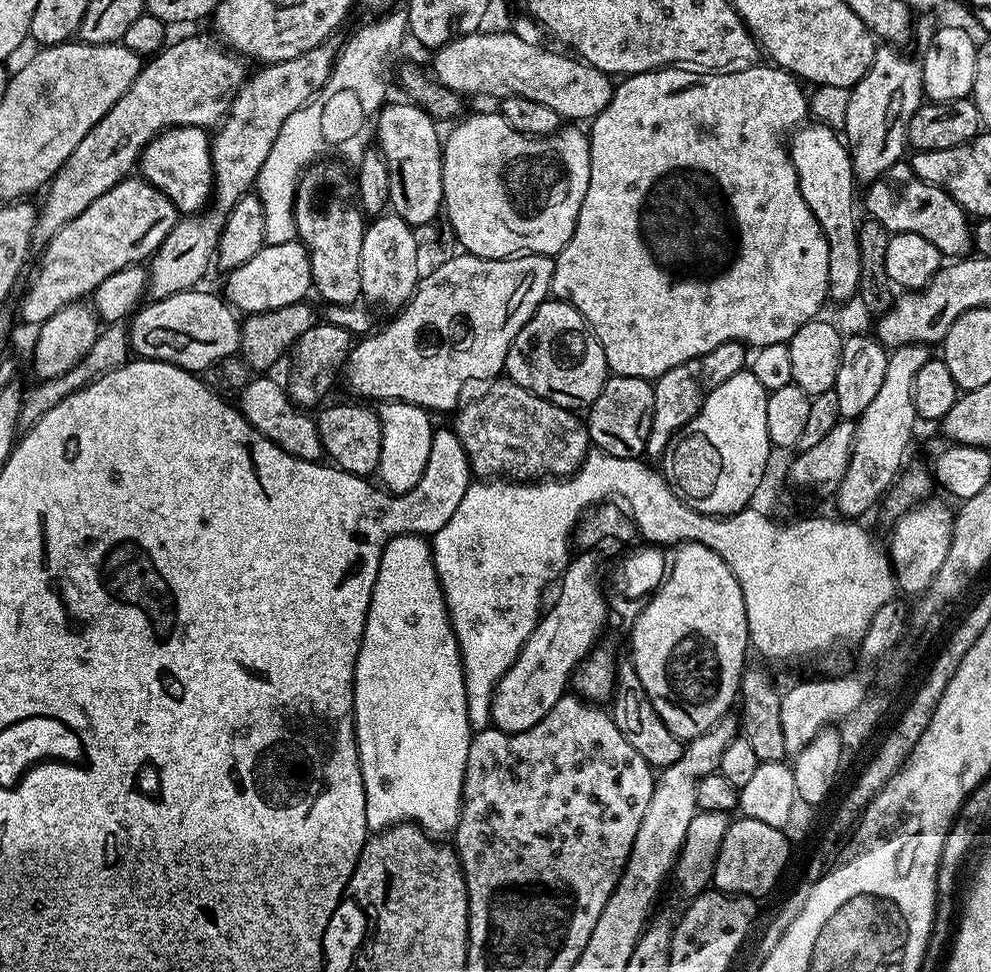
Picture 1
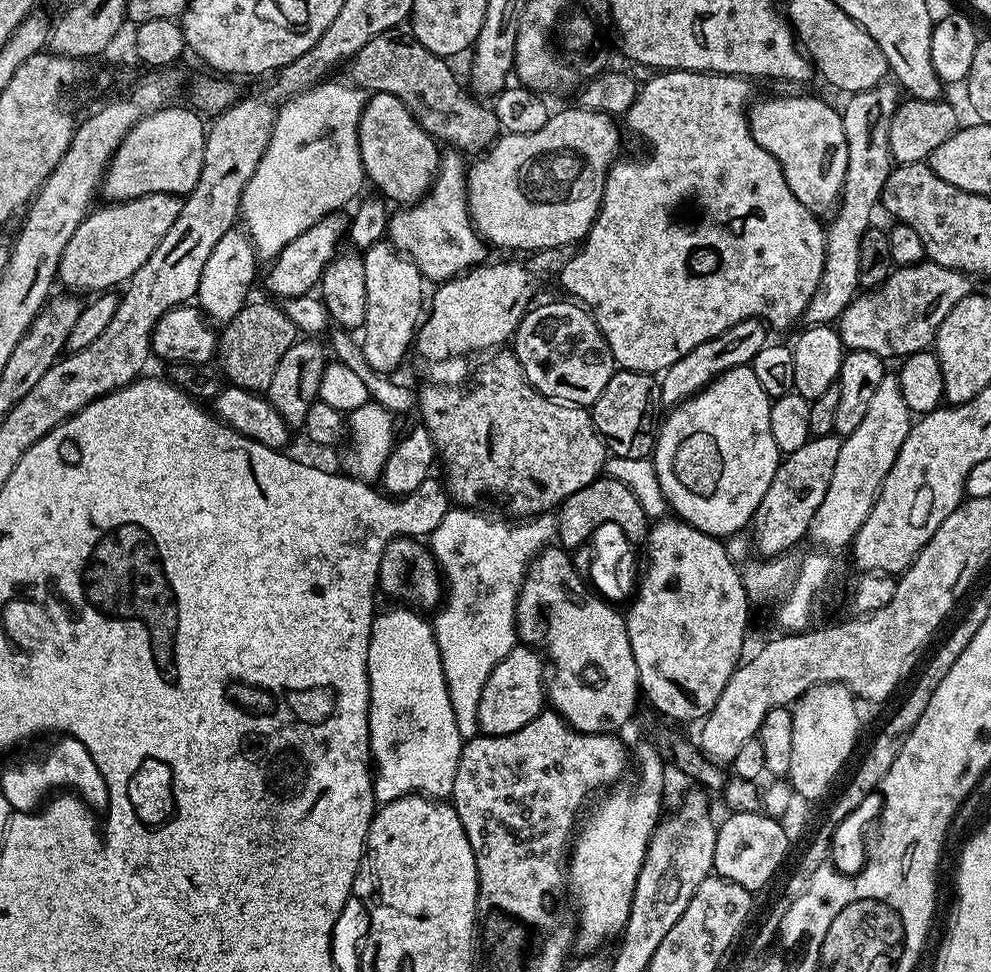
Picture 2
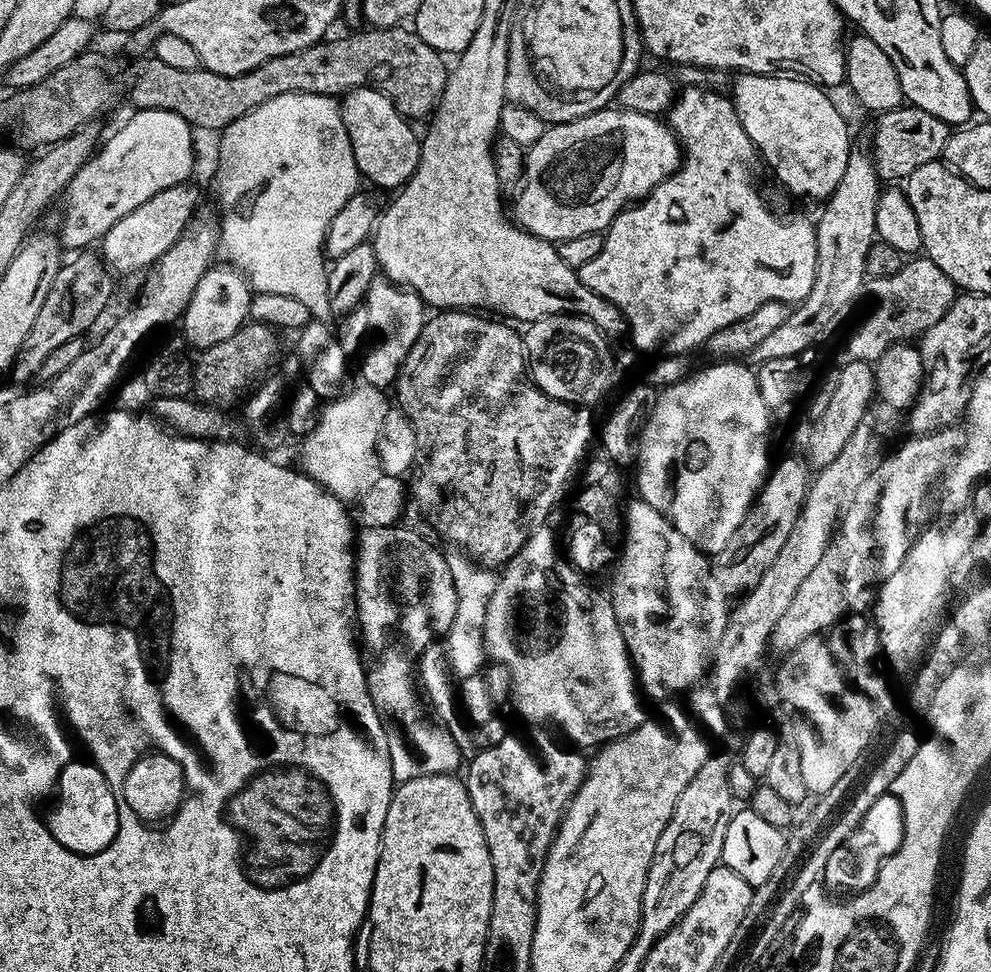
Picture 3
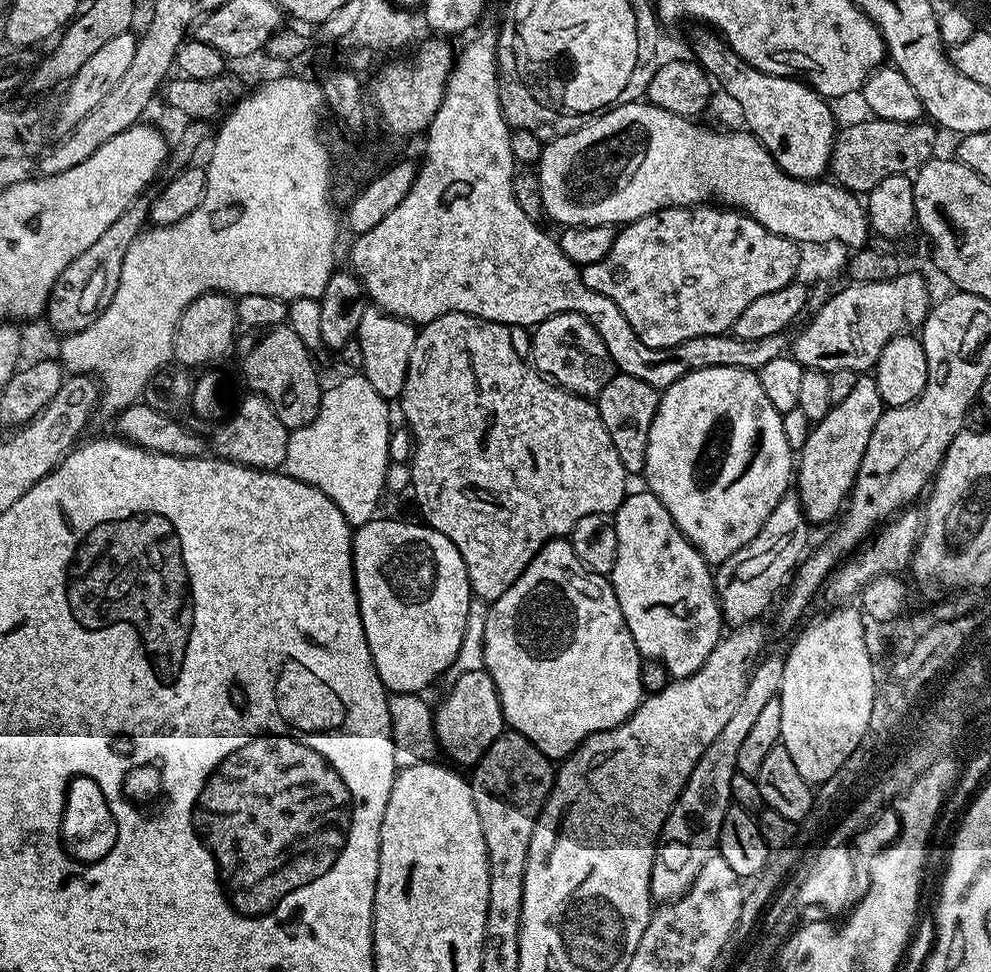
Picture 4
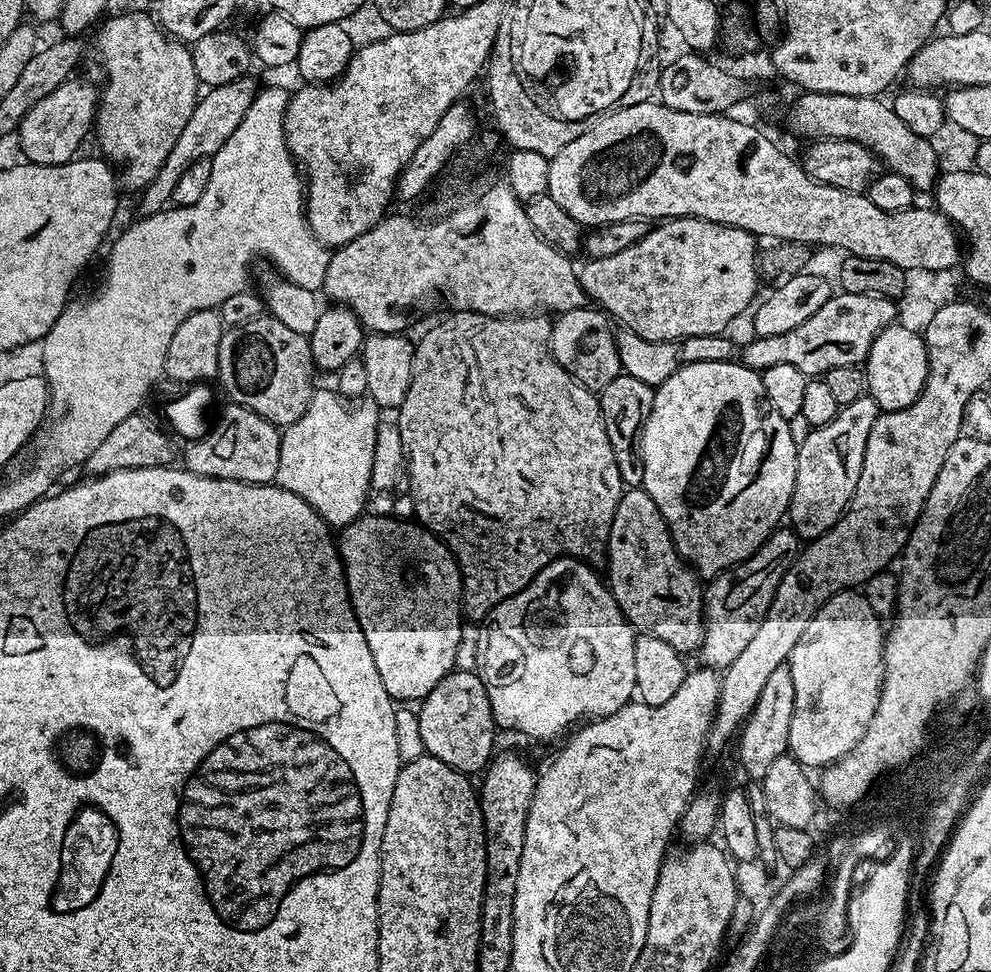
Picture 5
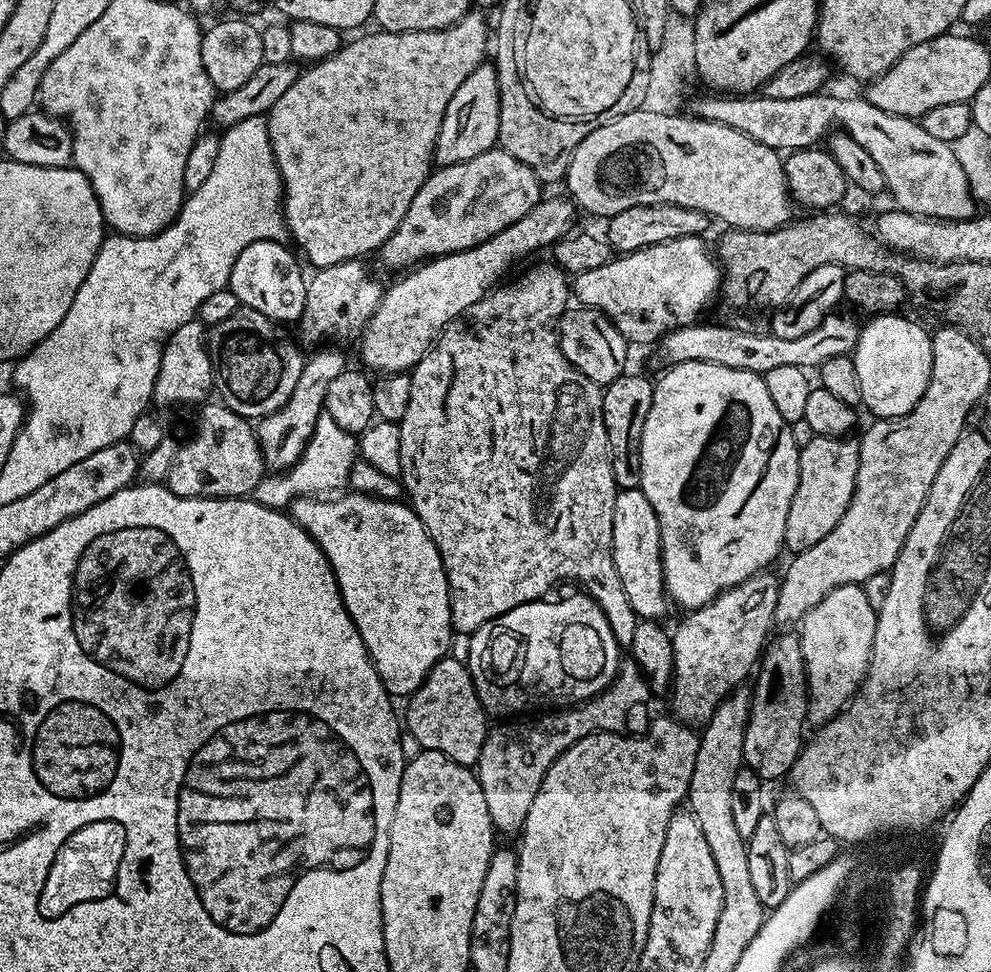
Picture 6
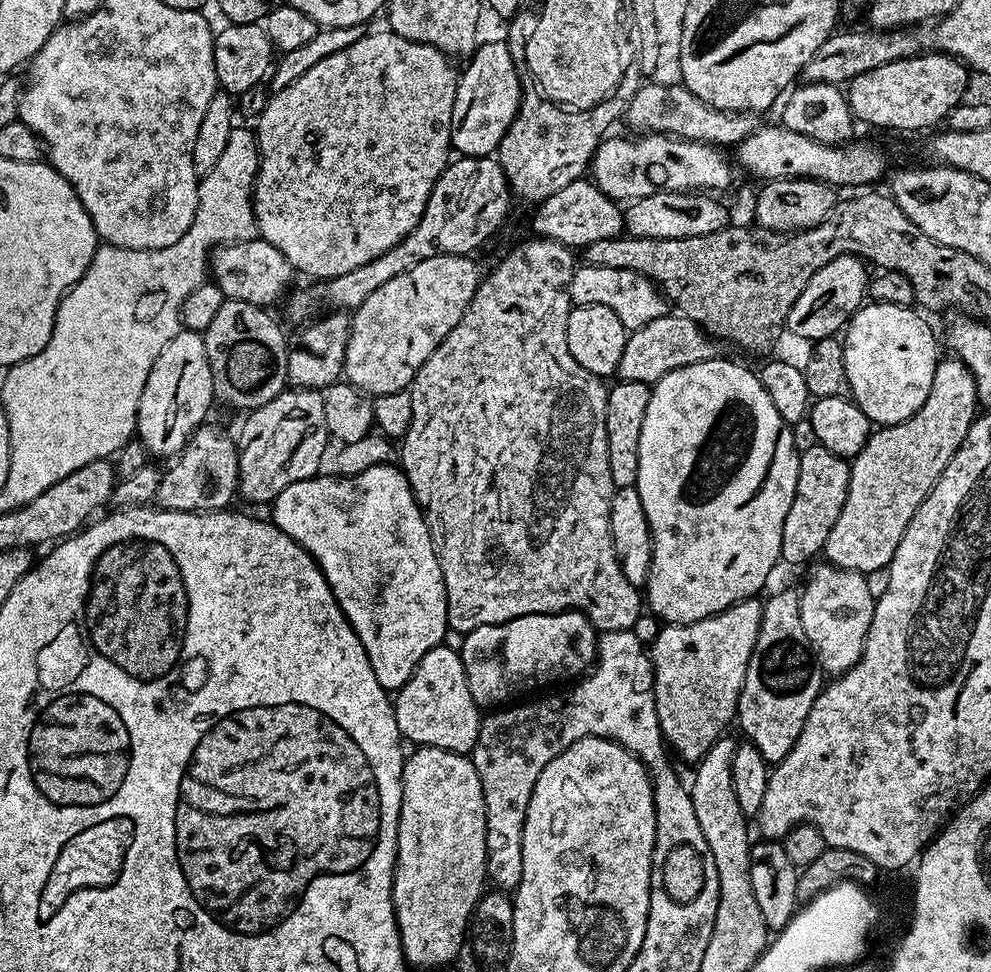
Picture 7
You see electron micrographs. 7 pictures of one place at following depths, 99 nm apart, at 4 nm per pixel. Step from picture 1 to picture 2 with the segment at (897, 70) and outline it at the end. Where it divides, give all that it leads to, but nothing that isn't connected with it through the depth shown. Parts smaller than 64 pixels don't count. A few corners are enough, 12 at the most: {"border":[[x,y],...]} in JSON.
{"border":[[902,92],[847,97],[846,178],[805,325],[835,325],[858,295],[858,246],[890,178]]}

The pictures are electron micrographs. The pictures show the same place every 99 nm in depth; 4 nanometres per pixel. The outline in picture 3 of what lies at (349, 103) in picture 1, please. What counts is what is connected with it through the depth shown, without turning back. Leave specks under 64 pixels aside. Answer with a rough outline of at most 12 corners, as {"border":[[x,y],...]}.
{"border":[[340,100],[218,136],[218,252],[333,319],[324,239],[362,177]]}

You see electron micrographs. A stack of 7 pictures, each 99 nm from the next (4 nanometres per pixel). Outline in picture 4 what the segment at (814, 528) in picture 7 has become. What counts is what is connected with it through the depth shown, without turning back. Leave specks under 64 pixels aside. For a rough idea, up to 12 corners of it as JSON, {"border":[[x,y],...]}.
{"border":[[856,381],[799,448],[794,488],[809,525],[837,519],[885,407]]}

